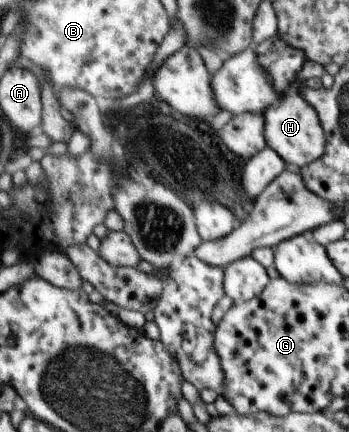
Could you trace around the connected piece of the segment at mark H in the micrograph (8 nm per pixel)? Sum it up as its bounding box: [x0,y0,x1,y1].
[261,84,327,170]

